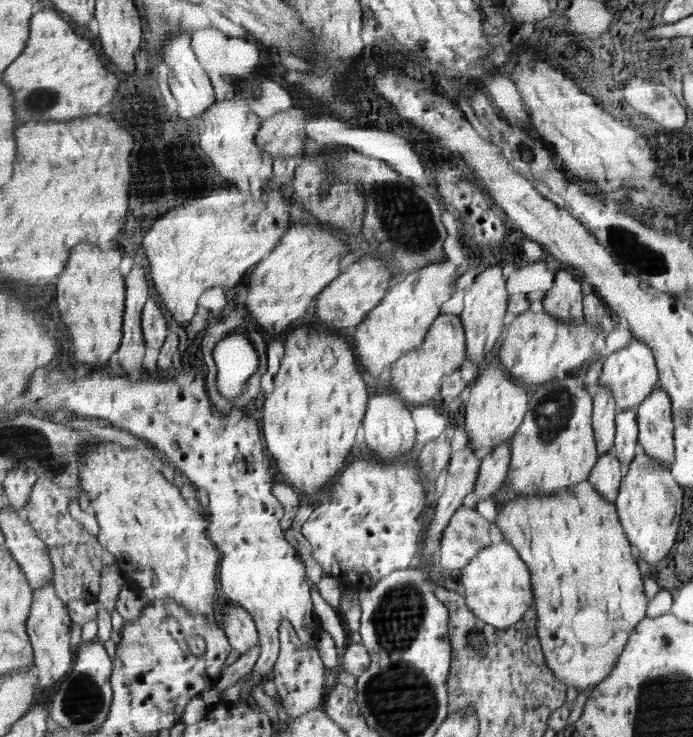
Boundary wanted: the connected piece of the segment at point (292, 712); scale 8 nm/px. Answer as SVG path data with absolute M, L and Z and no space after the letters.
M283 621L282 626L279 627L279 640L281 640L282 649L272 679L278 694L275 699L276 706L277 704L283 706L292 718L299 718L312 710L324 708L325 678L329 671L322 660L317 643L303 643L296 629L288 621Z

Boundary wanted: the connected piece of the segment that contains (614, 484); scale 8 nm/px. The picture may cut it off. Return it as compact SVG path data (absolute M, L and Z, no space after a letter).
M611 451L598 459L589 481L609 502L615 503L625 475L622 472L622 462Z

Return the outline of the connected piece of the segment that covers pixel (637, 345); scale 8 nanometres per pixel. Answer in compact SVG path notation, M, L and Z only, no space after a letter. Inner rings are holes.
M632 338L630 343L611 353L603 363L598 386L609 387L616 396L619 411L638 409L639 405L659 386L660 376L655 353L645 341Z

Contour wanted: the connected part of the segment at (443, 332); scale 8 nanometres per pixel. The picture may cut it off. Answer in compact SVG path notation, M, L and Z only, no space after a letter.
M441 313L427 333L426 341L418 349L412 350L409 354L402 356L392 365L392 370L383 379L391 388L406 402L411 408L431 402L437 394L442 392L443 383L447 377L453 376L463 366L463 362L468 360L466 330L460 315Z

